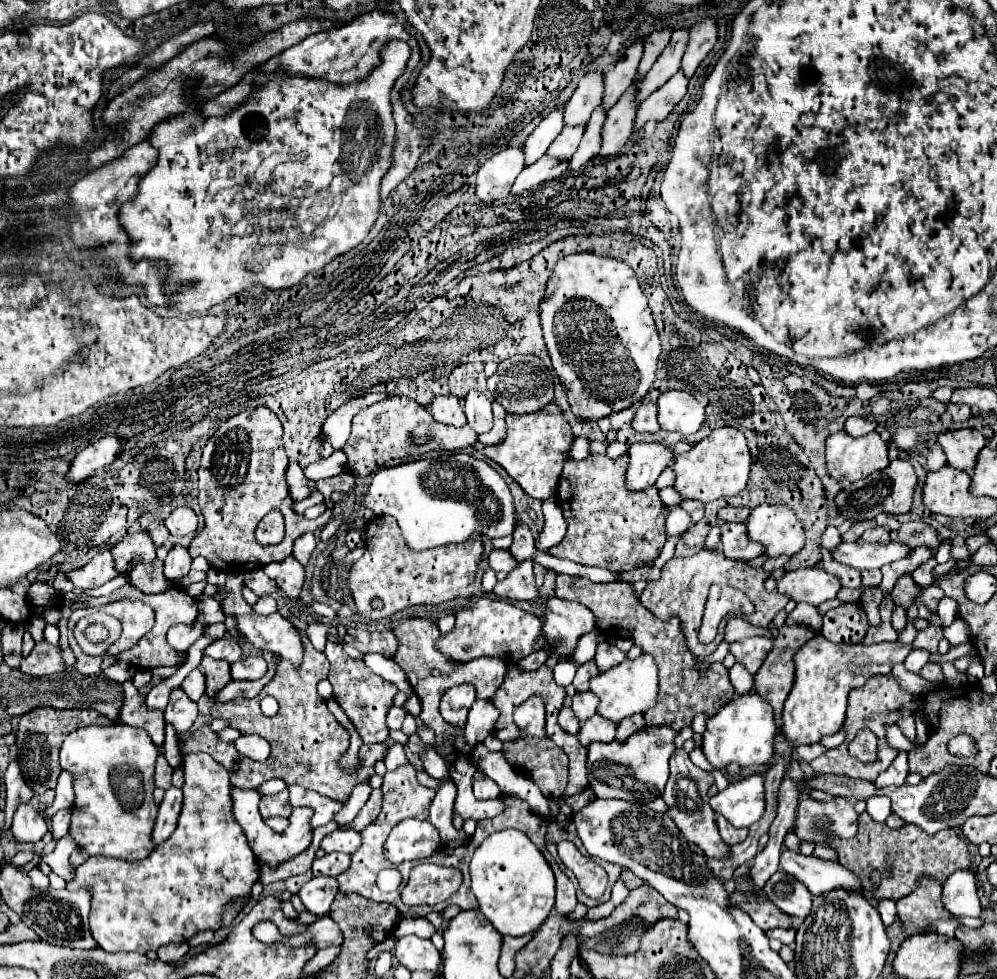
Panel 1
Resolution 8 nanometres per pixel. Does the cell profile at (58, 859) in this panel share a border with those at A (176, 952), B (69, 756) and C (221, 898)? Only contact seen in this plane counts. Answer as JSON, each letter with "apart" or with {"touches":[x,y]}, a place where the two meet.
{"A":"apart","B":{"touches":[73,839]},"C":{"touches":[74,875]}}

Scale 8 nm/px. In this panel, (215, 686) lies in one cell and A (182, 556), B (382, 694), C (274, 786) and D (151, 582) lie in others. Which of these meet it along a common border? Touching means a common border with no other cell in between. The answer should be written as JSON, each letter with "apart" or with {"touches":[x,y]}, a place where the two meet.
{"A":"apart","B":"apart","C":"apart","D":"apart"}

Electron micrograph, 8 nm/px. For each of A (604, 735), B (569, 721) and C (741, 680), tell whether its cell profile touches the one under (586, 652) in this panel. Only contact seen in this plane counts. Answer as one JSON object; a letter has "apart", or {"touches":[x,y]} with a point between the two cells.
{"A":"apart","B":"apart","C":"apart"}

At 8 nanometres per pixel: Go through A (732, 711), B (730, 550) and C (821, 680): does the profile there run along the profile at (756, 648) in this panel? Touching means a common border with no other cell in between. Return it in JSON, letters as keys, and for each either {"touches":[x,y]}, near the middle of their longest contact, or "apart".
{"A":"apart","B":"apart","C":"apart"}

